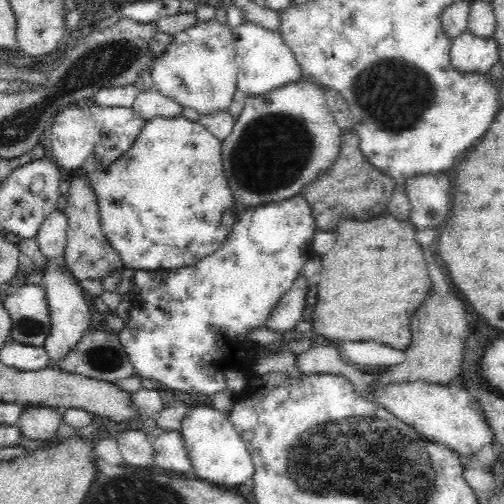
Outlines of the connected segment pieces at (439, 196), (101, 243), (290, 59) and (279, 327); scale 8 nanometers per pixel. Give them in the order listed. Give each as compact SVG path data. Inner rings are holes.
M424 174L405 182L411 205L409 220L416 230L438 226L448 216L450 180L444 174Z
M80 178L72 180L66 199L68 201L65 207L65 216L68 220L68 228L62 260L66 267L78 281L104 279L111 272L123 270L124 263L120 255L113 250L108 239L105 238L105 234L102 232L100 214L98 213L98 202L95 194L91 191L90 185L86 181L80 180Z
M246 21L233 28L233 47L237 62L237 89L228 111L234 120L240 116L248 95L264 95L286 83L302 80L300 65L292 49L283 41L280 31L272 31L252 21Z
M299 276L288 292L281 296L278 304L269 312L264 326L272 332L287 332L293 330L303 316L305 309L306 279Z

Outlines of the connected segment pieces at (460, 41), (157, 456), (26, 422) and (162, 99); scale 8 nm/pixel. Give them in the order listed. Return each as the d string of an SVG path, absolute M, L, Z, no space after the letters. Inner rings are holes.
M466 30L452 40L450 60L460 71L487 74L499 61L498 56L495 37L480 37Z
M163 431L153 443L154 466L174 472L188 472L192 468L180 431Z
M40 405L24 407L19 417L22 436L32 440L50 442L58 427L64 424L61 410Z
M154 87L138 92L132 107L135 115L145 121L152 120L152 117L180 116L183 108L176 100L162 95Z

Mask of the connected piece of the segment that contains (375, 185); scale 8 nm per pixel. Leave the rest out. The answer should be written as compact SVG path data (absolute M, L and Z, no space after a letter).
M354 128L344 131L338 159L332 166L321 171L310 184L302 187L300 194L311 206L311 214L317 230L330 232L338 220L356 218L358 221L370 221L386 212L388 202L395 188L395 181L380 173L359 148L358 133Z

